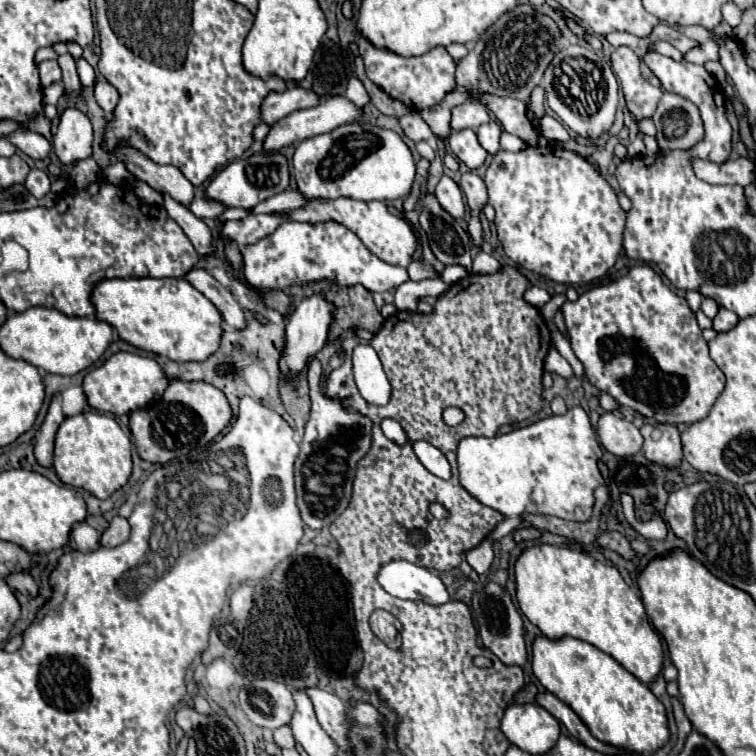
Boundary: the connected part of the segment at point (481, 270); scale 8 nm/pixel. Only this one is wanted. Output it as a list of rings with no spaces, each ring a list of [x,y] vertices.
[[[478,252],[476,258],[474,258],[472,272],[474,272],[474,274],[494,274],[494,272],[498,272],[500,268],[502,268],[502,264],[500,264],[496,258],[492,258],[492,256],[486,254],[486,252]]]

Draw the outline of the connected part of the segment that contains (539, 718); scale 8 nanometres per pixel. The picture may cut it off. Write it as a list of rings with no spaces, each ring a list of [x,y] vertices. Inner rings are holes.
[[[512,704],[502,724],[506,738],[530,754],[546,754],[560,736],[558,720],[538,704]]]

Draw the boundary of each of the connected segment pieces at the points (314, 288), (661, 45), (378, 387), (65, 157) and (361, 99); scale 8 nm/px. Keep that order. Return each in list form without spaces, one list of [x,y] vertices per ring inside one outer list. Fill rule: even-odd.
[[[320,280],[320,282],[310,282],[310,284],[302,284],[302,286],[290,286],[290,296],[310,296],[314,292],[330,292],[336,294],[336,322],[332,324],[332,330],[328,334],[330,342],[334,342],[344,330],[356,326],[356,324],[366,324],[368,332],[376,332],[380,330],[384,318],[382,314],[376,310],[374,300],[370,296],[370,292],[360,286],[338,286],[330,280]]]
[[[652,42],[650,44],[650,48],[654,50],[654,52],[658,52],[658,54],[662,54],[662,56],[668,56],[668,58],[672,58],[672,60],[682,60],[682,54],[672,46],[672,44],[668,44],[668,42]]]
[[[378,356],[372,358],[370,364],[360,364],[360,362],[364,362],[364,360],[356,358],[354,378],[356,378],[356,386],[358,386],[360,394],[362,394],[362,398],[366,402],[370,402],[370,404],[384,406],[390,400],[390,384],[386,380],[386,374],[378,372],[382,368]]]
[[[64,108],[52,144],[64,164],[92,156],[92,124],[88,116],[78,108]]]
[[[350,78],[348,80],[348,86],[346,86],[346,92],[344,92],[344,96],[348,98],[348,100],[352,100],[356,106],[366,106],[370,100],[368,100],[368,94],[366,94],[366,88],[364,88],[364,84],[358,80],[358,78]]]

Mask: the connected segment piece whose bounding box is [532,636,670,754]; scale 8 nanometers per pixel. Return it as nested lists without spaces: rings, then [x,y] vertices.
[[[540,636],[534,640],[532,652],[534,652],[532,670],[536,678],[542,682],[542,686],[554,696],[558,696],[564,704],[568,704],[578,714],[578,718],[588,726],[592,736],[598,738],[600,742],[626,752],[636,752],[636,754],[646,754],[646,752],[654,754],[668,742],[670,730],[668,730],[666,710],[662,702],[652,694],[652,690],[646,684],[642,684],[636,676],[632,676],[626,668],[622,668],[610,654],[604,654],[592,644],[576,638],[550,640],[546,636]]]

